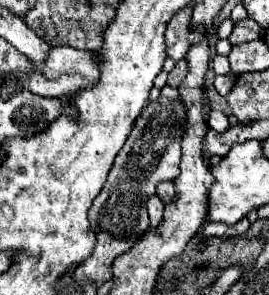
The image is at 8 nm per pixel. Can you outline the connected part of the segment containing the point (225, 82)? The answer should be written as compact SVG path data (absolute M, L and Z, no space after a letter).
M225 74L225 76L215 76L215 90L221 96L227 96L231 92L231 86L235 84L237 76L235 74Z

